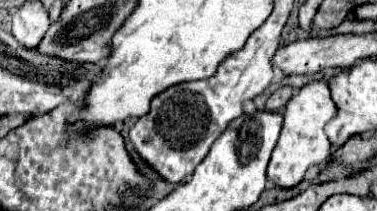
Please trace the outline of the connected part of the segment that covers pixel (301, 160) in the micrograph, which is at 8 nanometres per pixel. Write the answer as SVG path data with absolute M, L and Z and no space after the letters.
M311 81L303 85L287 103L285 115L283 115L283 129L281 137L277 141L277 147L273 149L271 161L269 161L269 179L273 179L281 187L295 187L301 183L305 171L313 165L325 163L331 155L331 141L327 139L325 125L337 117L337 105L331 99L329 81Z

